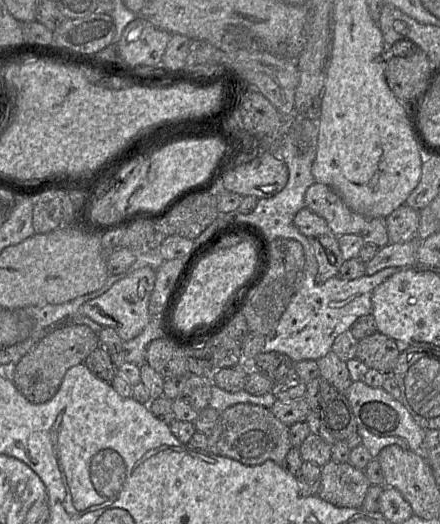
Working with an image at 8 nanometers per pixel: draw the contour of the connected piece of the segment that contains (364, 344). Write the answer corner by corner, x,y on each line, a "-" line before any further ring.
376,331
358,341
356,358
369,369
391,375
400,351
390,337

